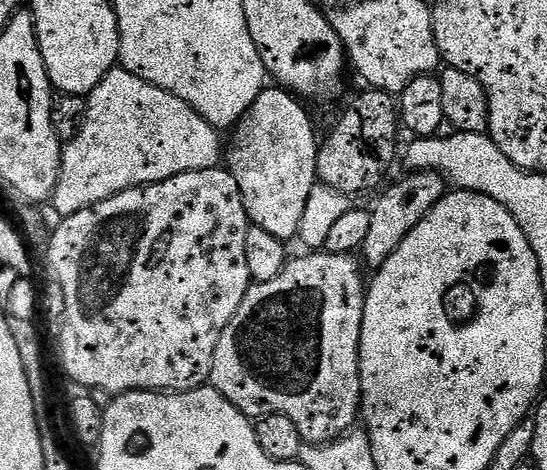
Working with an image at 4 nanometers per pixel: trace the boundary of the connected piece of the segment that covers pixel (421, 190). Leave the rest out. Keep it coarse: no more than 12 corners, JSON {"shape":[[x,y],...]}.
{"shape":[[417,171],[371,208],[362,259],[379,269],[438,205],[446,180]]}

